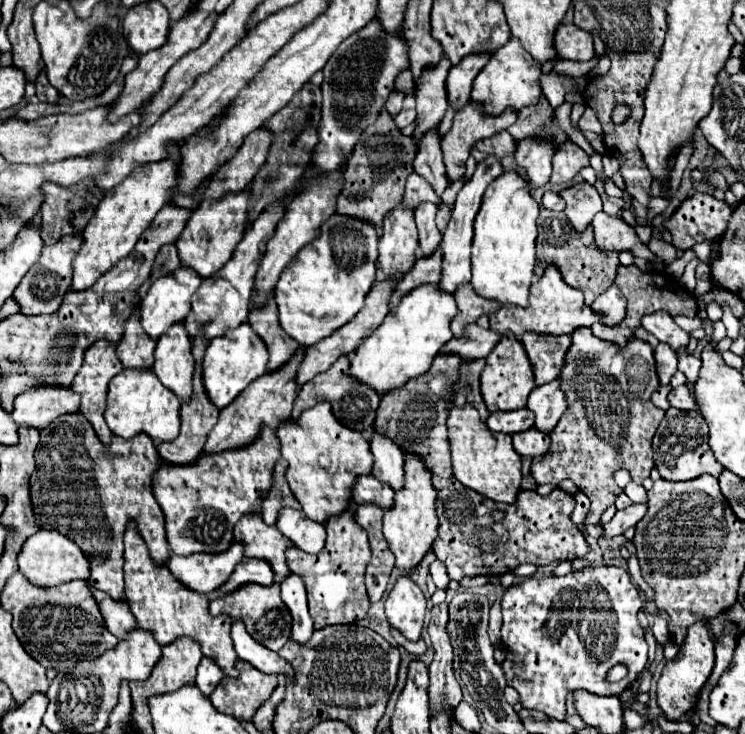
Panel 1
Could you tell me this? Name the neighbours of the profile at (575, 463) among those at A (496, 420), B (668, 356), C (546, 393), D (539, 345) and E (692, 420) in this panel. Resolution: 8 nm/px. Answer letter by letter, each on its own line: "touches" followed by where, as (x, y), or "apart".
A: apart
B: touches (655, 367)
C: touches (566, 404)
D: touches (564, 357)
E: touches (654, 436)

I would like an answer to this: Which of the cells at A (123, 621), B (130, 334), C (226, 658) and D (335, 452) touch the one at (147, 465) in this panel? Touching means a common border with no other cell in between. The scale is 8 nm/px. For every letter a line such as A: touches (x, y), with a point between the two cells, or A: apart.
A: touches (105, 591)
B: apart
C: touches (123, 551)
D: apart

